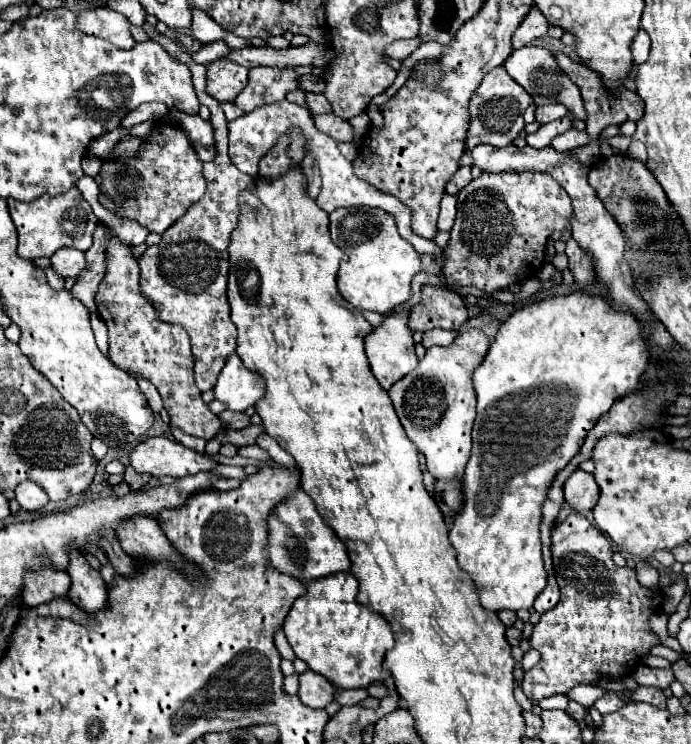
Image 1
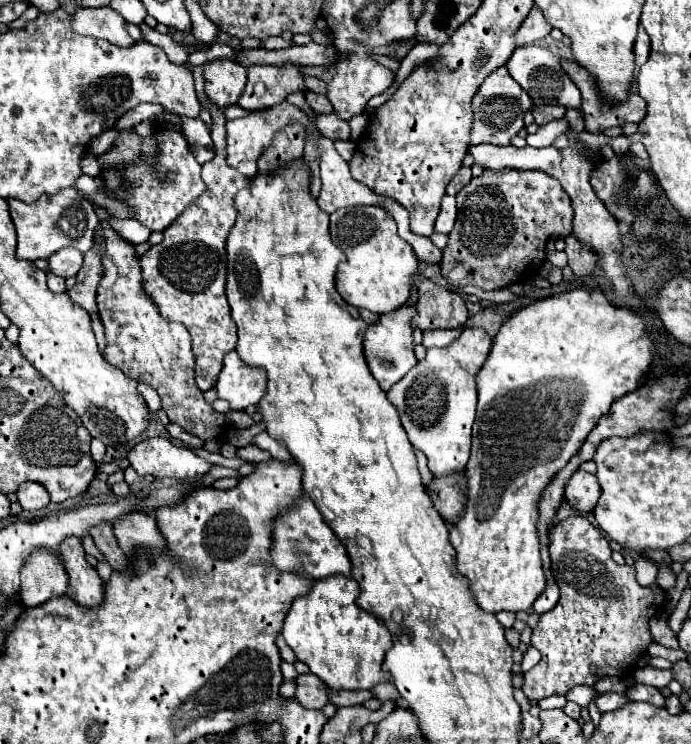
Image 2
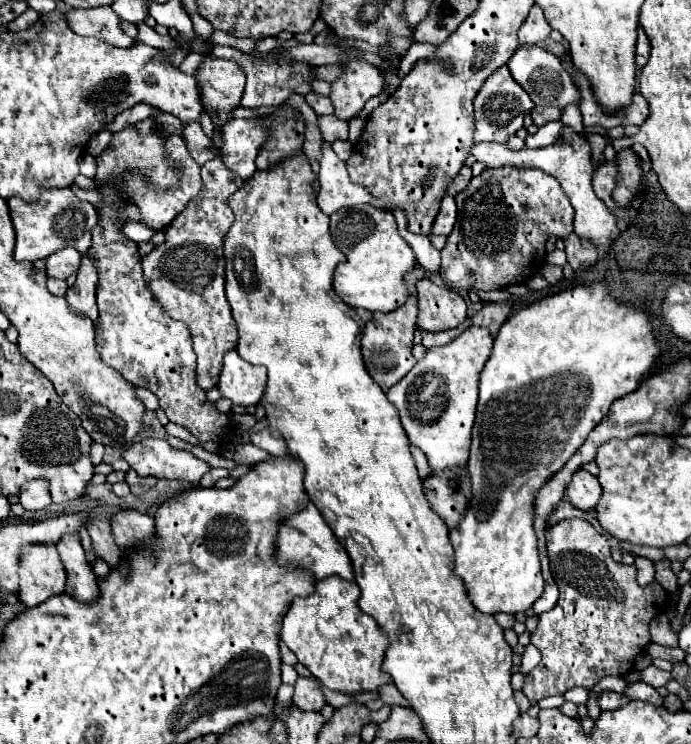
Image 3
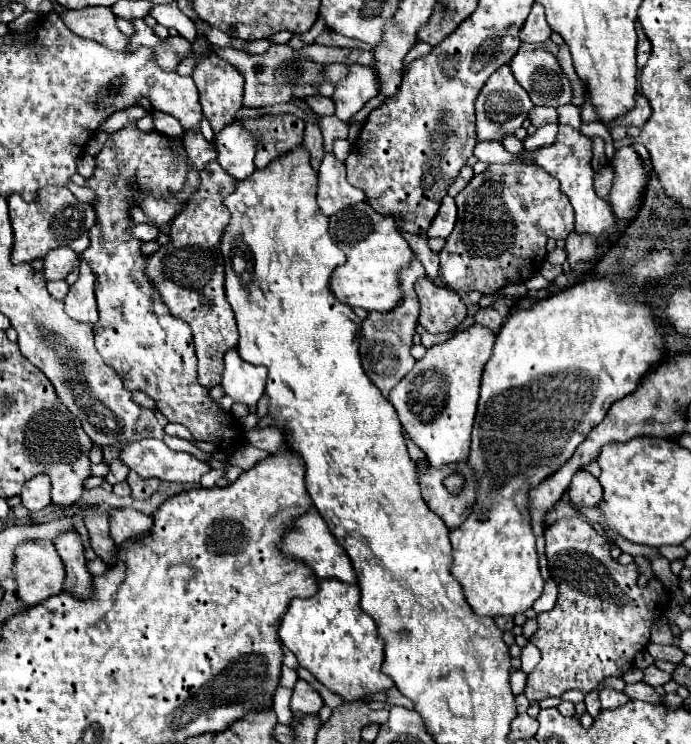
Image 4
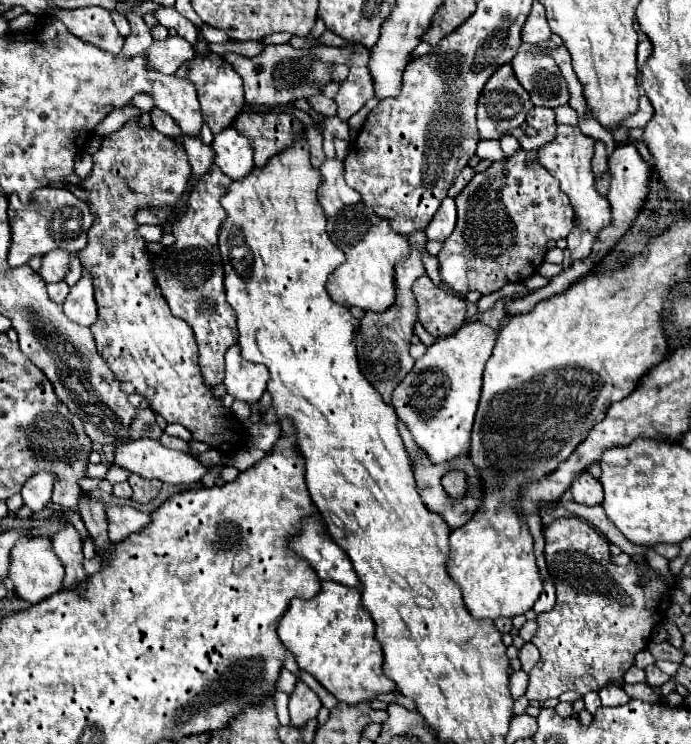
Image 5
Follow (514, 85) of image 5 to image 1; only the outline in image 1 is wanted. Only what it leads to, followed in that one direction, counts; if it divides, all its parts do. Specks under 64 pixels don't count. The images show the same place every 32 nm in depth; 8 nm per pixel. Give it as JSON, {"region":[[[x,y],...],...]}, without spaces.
{"region":[[[502,66],[488,72],[470,100],[470,126],[466,136],[466,152],[470,152],[480,144],[490,144],[496,148],[512,144],[512,140],[524,128],[522,114],[530,104],[532,96],[528,96],[528,92],[524,92],[524,88],[516,80],[512,80],[512,76],[508,76],[508,72]]]}

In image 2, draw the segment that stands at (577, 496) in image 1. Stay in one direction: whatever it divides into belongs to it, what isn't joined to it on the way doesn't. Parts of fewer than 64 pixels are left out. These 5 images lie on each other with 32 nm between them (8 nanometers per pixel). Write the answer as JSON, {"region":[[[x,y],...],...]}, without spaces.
{"region":[[[576,470],[566,484],[566,502],[578,512],[592,512],[600,498],[600,486],[594,474]]]}

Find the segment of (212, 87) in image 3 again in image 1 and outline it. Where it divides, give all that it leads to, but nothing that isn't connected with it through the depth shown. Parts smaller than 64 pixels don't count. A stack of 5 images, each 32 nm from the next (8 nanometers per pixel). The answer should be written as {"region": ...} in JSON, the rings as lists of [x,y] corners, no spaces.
{"region":[[[225,58],[206,65],[206,92],[212,94],[216,100],[232,102],[246,82],[248,82],[248,70],[244,66],[227,63]]]}

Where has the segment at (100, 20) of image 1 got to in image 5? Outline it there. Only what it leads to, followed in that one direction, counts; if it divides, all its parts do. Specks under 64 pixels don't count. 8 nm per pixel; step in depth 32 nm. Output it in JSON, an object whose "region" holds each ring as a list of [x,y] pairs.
{"region":[[[88,6],[78,10],[52,10],[52,14],[62,20],[72,34],[86,42],[92,42],[114,54],[124,48],[124,36],[120,36],[116,30],[114,20],[106,8]]]}

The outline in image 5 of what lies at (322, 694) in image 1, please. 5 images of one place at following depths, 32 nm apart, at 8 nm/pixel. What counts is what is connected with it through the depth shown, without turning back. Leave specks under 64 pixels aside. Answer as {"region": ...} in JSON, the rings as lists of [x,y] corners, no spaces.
{"region":[[[298,680],[294,692],[290,694],[290,706],[288,708],[290,708],[292,726],[302,726],[308,720],[316,718],[318,710],[322,708],[322,702],[310,686],[306,686],[302,680]]]}

